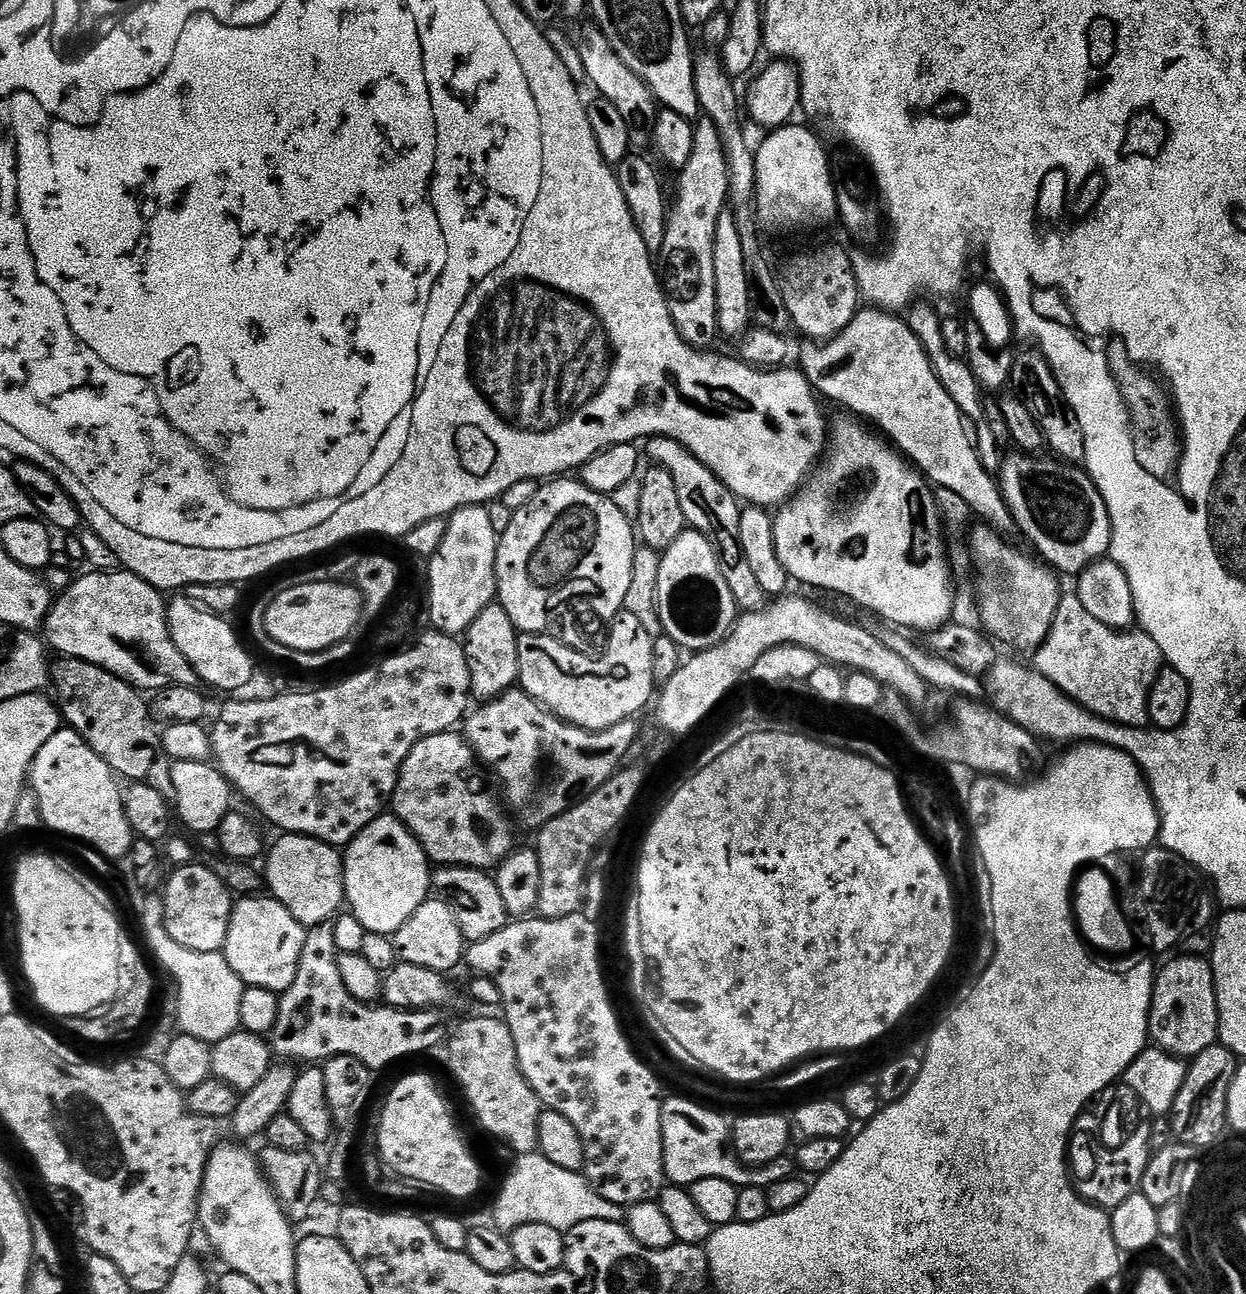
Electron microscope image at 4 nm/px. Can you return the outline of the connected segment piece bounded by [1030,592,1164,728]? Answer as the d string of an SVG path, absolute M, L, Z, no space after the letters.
M1074 592L1061 595L1047 638L1031 656L1031 667L1096 716L1121 727L1142 728L1149 723L1149 690L1164 664L1158 644L1138 630L1112 629L1099 622L1083 609Z

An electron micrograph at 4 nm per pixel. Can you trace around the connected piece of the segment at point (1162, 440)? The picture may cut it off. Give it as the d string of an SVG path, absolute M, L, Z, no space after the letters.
M1124 340L1124 416L1128 416L1128 432L1132 432L1136 464L1144 464L1144 468L1148 464L1156 464L1156 468L1184 464L1184 456L1188 456L1188 432L1184 432L1176 384L1172 384L1172 376L1156 360L1136 360L1132 348L1128 348L1128 340Z

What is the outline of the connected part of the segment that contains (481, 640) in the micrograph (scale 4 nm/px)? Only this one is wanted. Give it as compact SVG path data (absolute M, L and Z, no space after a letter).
M499 602L488 604L464 633L462 643L470 672L472 696L478 698L477 701L492 700L519 681L520 663L516 657L517 635L514 622L510 622L510 614L506 614L506 610Z

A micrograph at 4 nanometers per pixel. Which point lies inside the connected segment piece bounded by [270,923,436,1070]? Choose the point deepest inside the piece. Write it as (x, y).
(318, 1018)

